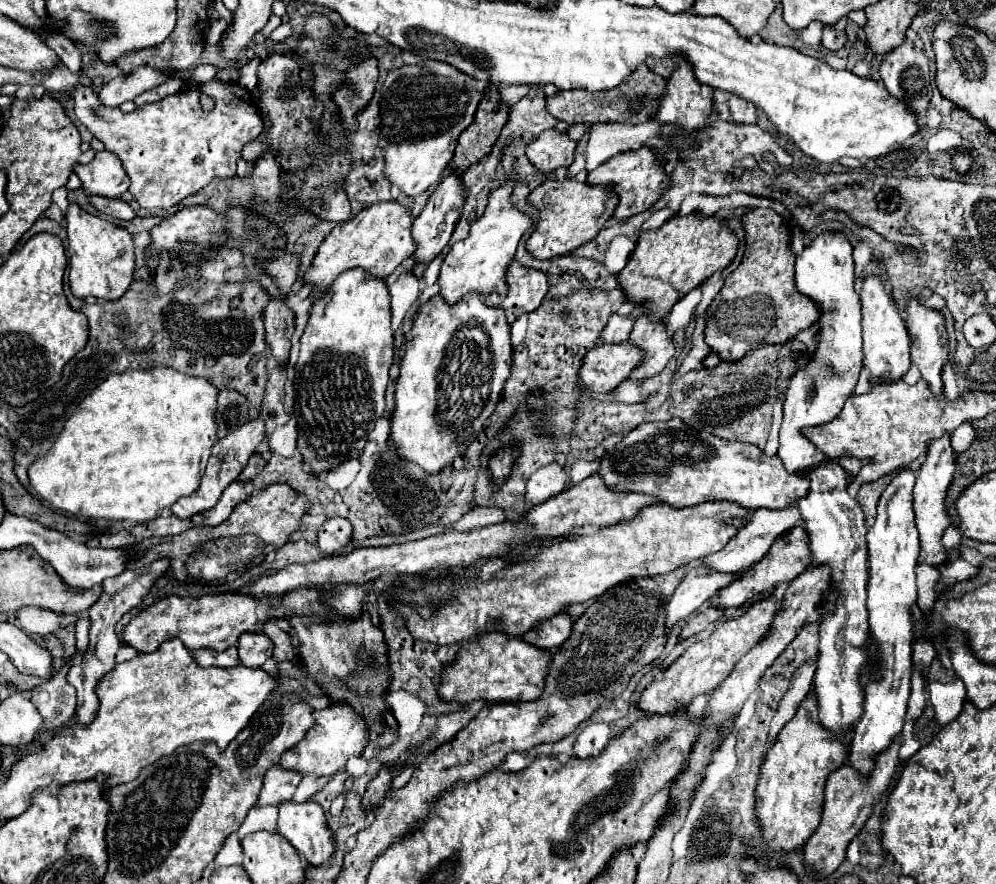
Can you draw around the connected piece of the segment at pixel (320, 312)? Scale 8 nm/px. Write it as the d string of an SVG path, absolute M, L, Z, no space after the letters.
M351 269L335 279L327 293L329 301L317 301L311 309L309 323L301 337L299 361L295 365L295 421L297 421L297 451L313 475L327 473L347 459L359 459L361 449L369 441L375 421L385 411L385 387L389 367L393 363L393 331L389 291L383 279L373 279L361 269Z

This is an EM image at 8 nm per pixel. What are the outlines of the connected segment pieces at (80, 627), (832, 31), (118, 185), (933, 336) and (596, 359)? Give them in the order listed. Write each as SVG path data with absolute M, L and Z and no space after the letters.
M79 615L77 623L75 623L75 629L77 629L77 649L79 649L81 653L85 653L85 651L87 651L89 625L91 625L91 621L87 619L87 615Z
M827 25L827 27L823 29L821 45L827 47L829 51L837 51L837 49L841 49L845 43L847 43L847 35L845 35L845 33L839 33L833 25Z
M99 151L91 163L75 165L75 173L81 179L81 187L89 195L121 197L131 183L119 157L109 151Z
M905 295L905 311L907 311L905 327L907 327L907 333L911 337L911 363L919 367L921 379L927 381L931 393L935 397L941 397L943 395L941 373L949 361L949 335L947 335L947 327L945 327L945 317L941 315L941 311L925 307L913 295Z
M601 343L585 355L579 369L579 379L593 393L609 393L629 377L629 373L639 365L641 355L641 349L631 343Z

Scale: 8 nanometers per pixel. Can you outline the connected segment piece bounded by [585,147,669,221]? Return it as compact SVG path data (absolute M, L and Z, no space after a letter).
M639 147L635 151L627 151L621 153L609 161L605 161L603 165L599 165L597 169L593 169L587 175L587 185L603 185L603 187L613 187L613 191L619 197L617 209L613 213L615 221L625 221L637 213L647 211L661 195L661 191L669 185L669 175L665 173L665 169L659 165L659 161L655 161L655 155L651 153L649 147Z

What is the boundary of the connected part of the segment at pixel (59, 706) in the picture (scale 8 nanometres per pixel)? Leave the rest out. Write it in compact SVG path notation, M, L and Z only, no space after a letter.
M69 659L51 679L43 681L41 685L29 691L29 699L37 707L39 715L43 717L43 725L49 731L63 729L75 717L77 695L75 689L66 680L70 667Z

